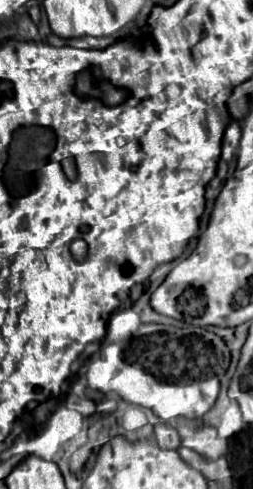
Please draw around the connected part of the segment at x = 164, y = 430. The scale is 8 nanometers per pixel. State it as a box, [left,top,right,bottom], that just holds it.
[153,423,181,449]

